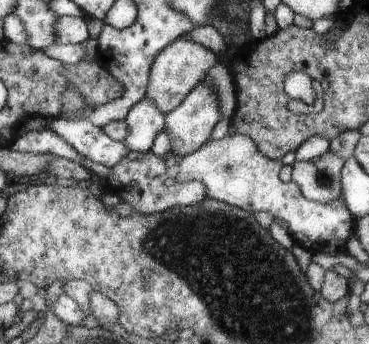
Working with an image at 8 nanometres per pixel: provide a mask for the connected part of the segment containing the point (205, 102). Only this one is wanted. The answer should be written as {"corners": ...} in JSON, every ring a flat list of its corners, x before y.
{"corners":[[201,82,197,84,182,102,164,116,164,132,168,137,169,151,175,157,185,157,198,150,208,141,213,126,220,120,216,97]]}

